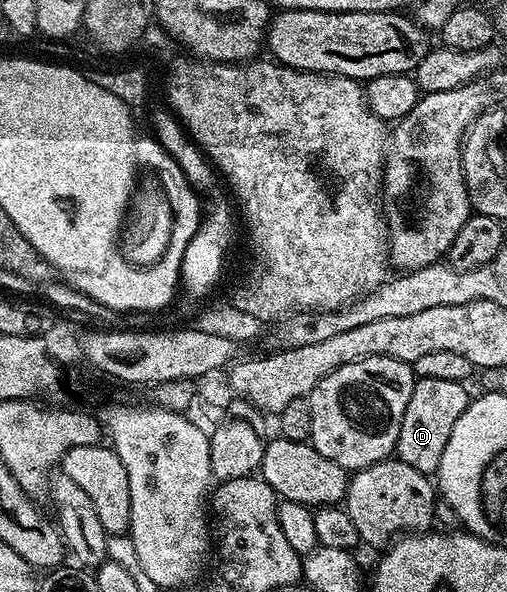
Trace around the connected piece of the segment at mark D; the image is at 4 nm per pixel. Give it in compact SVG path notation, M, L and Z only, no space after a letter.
M418 379L412 389L412 397L408 397L408 409L404 409L404 421L400 421L400 437L396 448L396 458L404 461L404 465L412 465L412 469L416 469L420 473L428 476L433 476L437 472L440 465L440 457L444 457L444 448L448 446L448 437L452 437L452 428L456 426L456 421L460 421L460 413L464 413L464 409L470 403L471 392L466 392L468 389L466 383L457 383L456 381L436 381L435 379Z

